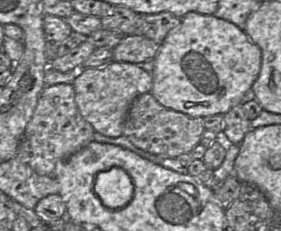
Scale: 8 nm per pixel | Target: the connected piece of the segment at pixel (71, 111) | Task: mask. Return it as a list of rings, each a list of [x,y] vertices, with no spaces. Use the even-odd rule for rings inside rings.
[[[72,84],[45,86],[20,141],[17,156],[41,176],[53,176],[56,165],[94,141],[95,130],[79,112]]]

